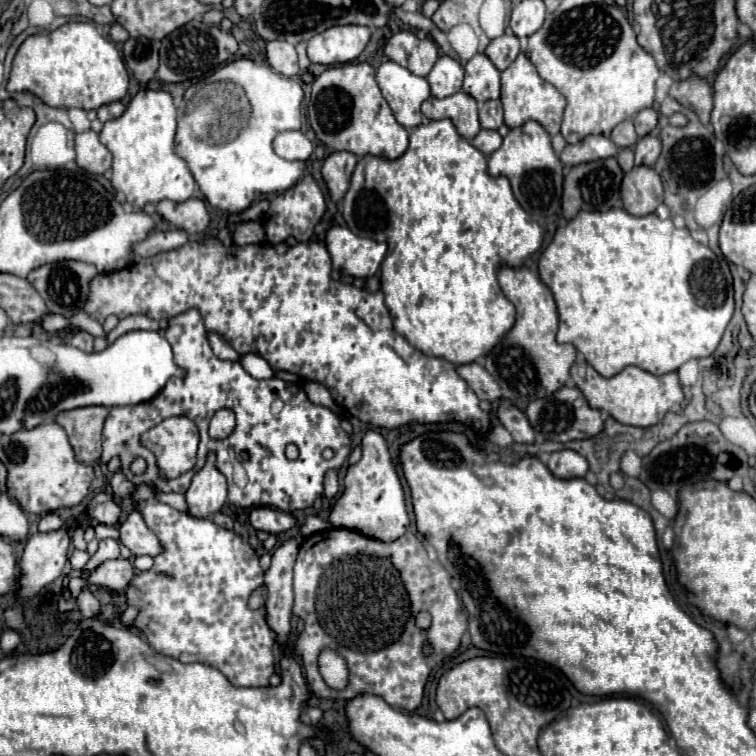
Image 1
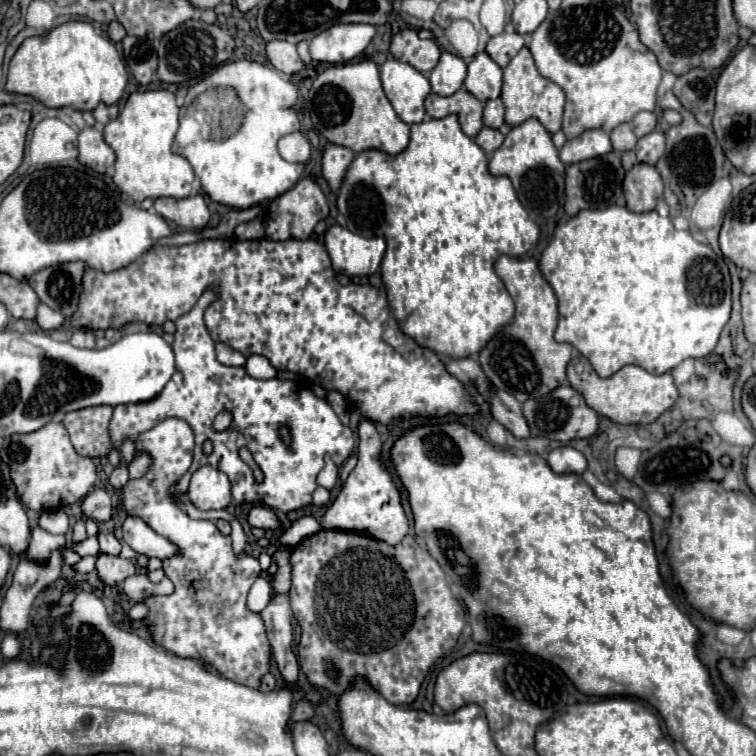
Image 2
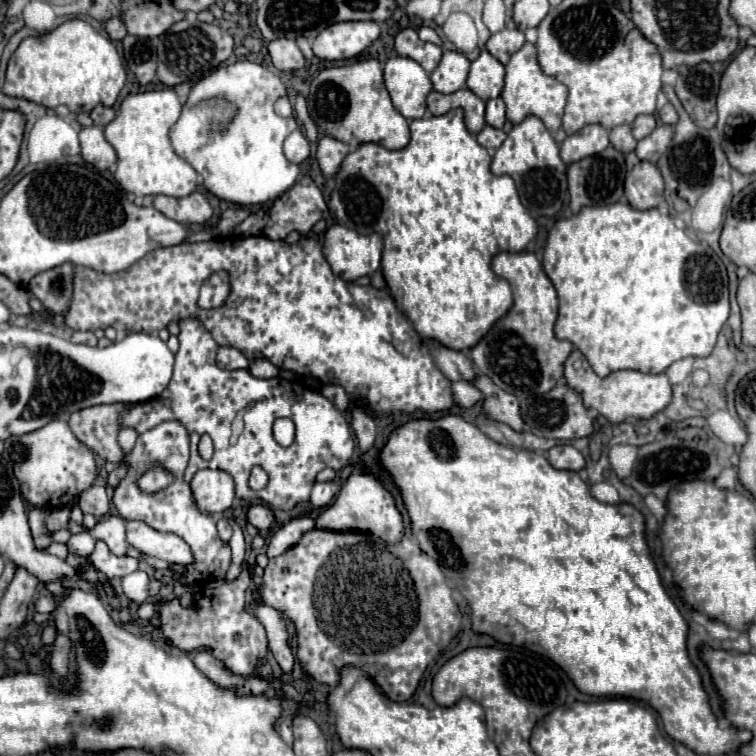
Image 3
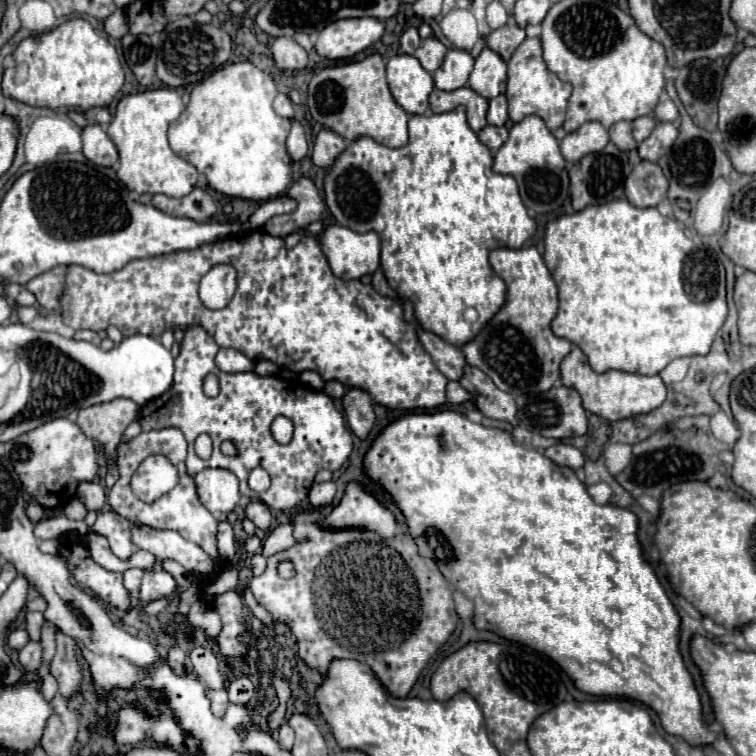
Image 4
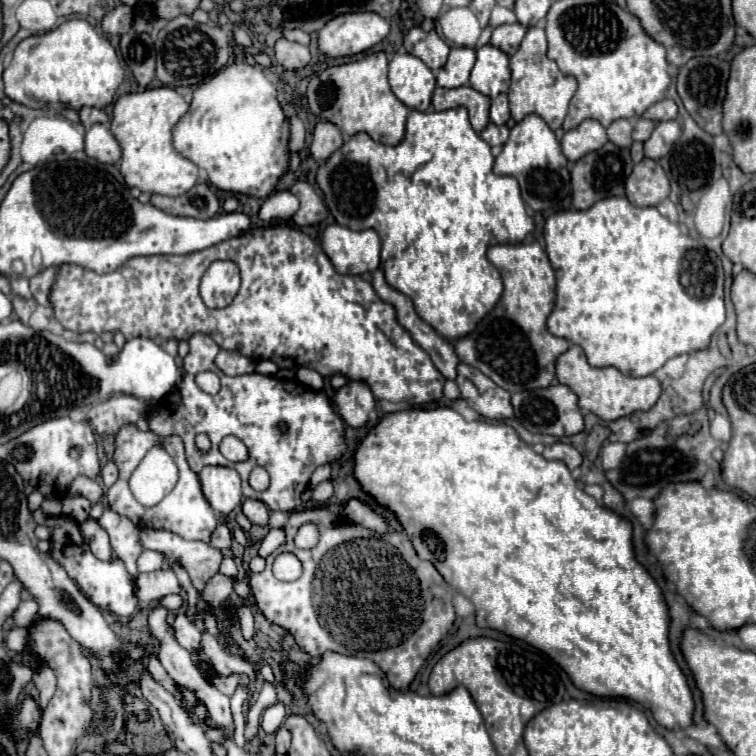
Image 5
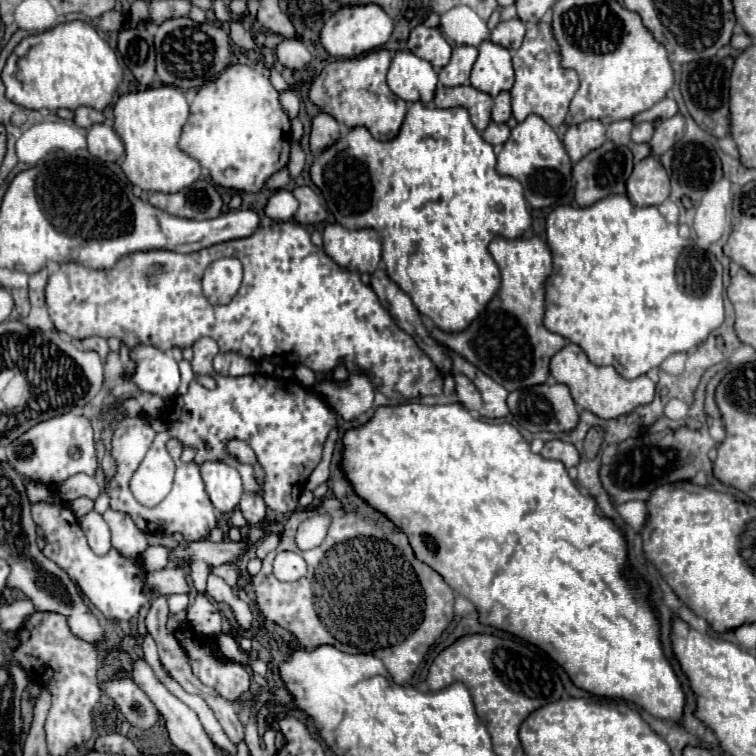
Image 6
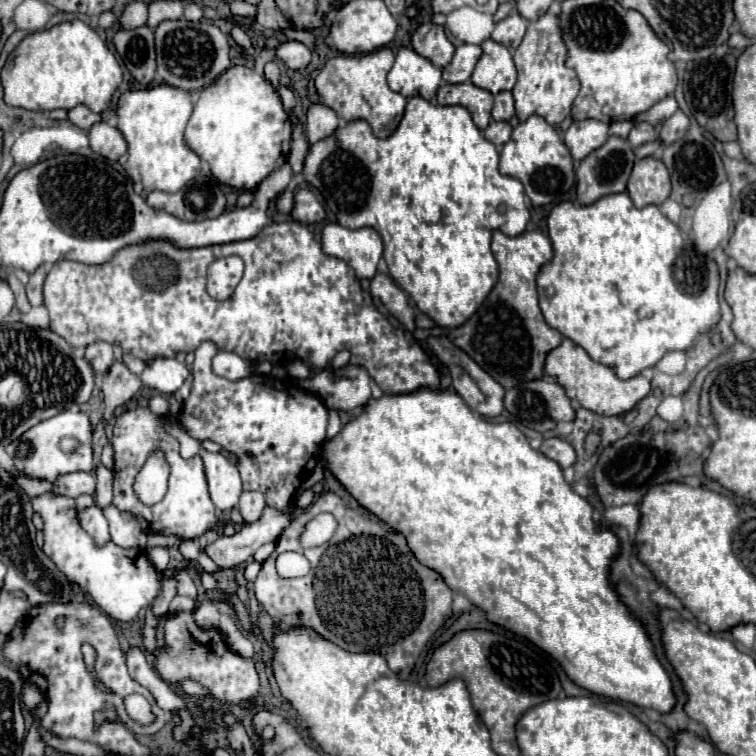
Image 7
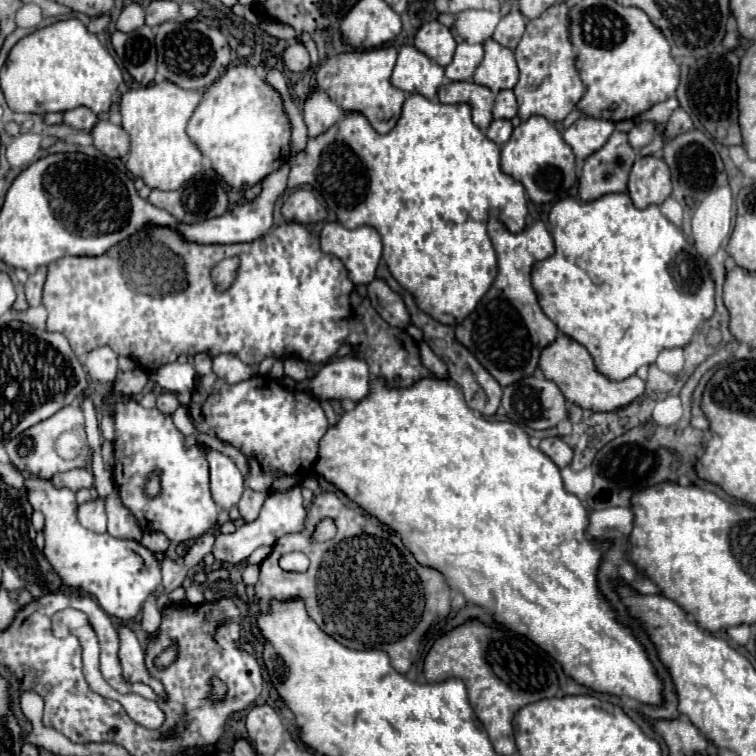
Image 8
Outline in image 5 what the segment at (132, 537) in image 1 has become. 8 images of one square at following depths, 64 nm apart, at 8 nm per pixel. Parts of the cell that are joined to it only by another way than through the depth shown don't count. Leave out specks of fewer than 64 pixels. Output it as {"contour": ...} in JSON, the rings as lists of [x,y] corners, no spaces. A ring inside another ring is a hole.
{"contour":[[[140,528],[140,544],[146,550],[160,552],[168,560],[176,560],[192,578],[192,584],[202,592],[210,576],[218,572],[222,554],[204,542],[190,542],[168,530]]]}

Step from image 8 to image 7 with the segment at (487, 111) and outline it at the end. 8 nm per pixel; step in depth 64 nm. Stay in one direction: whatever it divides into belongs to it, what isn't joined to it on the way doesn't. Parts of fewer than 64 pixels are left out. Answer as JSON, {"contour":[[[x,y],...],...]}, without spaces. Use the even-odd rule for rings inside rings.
{"contour":[[[472,82],[464,84],[442,84],[438,88],[436,102],[440,106],[464,106],[472,114],[474,124],[480,132],[490,124],[490,112],[494,104],[494,96],[488,90],[474,86]]]}

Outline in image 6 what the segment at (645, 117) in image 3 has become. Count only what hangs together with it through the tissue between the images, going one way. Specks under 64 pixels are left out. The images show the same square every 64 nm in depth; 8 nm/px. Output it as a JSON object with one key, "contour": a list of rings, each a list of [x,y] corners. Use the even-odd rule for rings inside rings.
{"contour":[[[638,122],[632,130],[632,142],[648,142],[652,138],[654,124],[652,122]]]}

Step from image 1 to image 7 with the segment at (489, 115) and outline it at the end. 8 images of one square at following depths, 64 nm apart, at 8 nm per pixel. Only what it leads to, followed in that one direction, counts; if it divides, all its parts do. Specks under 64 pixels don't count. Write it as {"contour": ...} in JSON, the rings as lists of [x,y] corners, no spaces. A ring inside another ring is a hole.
{"contour":[[[500,92],[500,94],[496,94],[492,118],[500,122],[500,120],[510,120],[512,116],[514,116],[514,100],[512,100],[512,92]]]}

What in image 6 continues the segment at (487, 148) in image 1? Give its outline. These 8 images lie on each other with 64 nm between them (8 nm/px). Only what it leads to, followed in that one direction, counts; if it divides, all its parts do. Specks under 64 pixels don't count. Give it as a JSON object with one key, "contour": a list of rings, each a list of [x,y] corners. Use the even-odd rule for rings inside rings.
{"contour":[[[490,122],[488,128],[482,132],[482,138],[486,142],[490,142],[492,146],[504,144],[508,140],[508,136],[510,136],[510,128],[506,124],[496,124],[496,122]]]}

